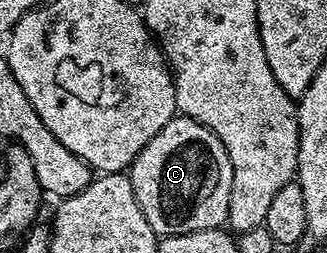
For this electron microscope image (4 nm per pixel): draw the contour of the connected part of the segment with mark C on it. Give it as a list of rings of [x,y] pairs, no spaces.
[[[174,117],[167,125],[163,125],[163,129],[159,129],[159,133],[155,133],[155,137],[151,137],[149,144],[133,158],[128,176],[130,181],[133,182],[135,197],[143,209],[143,213],[147,217],[151,229],[157,232],[158,236],[164,237],[167,235],[178,235],[179,233],[195,233],[199,229],[221,227],[229,218],[229,194],[231,193],[231,177],[233,176],[231,161],[227,157],[225,146],[219,141],[219,137],[211,128],[204,127],[199,121],[184,117]]]

